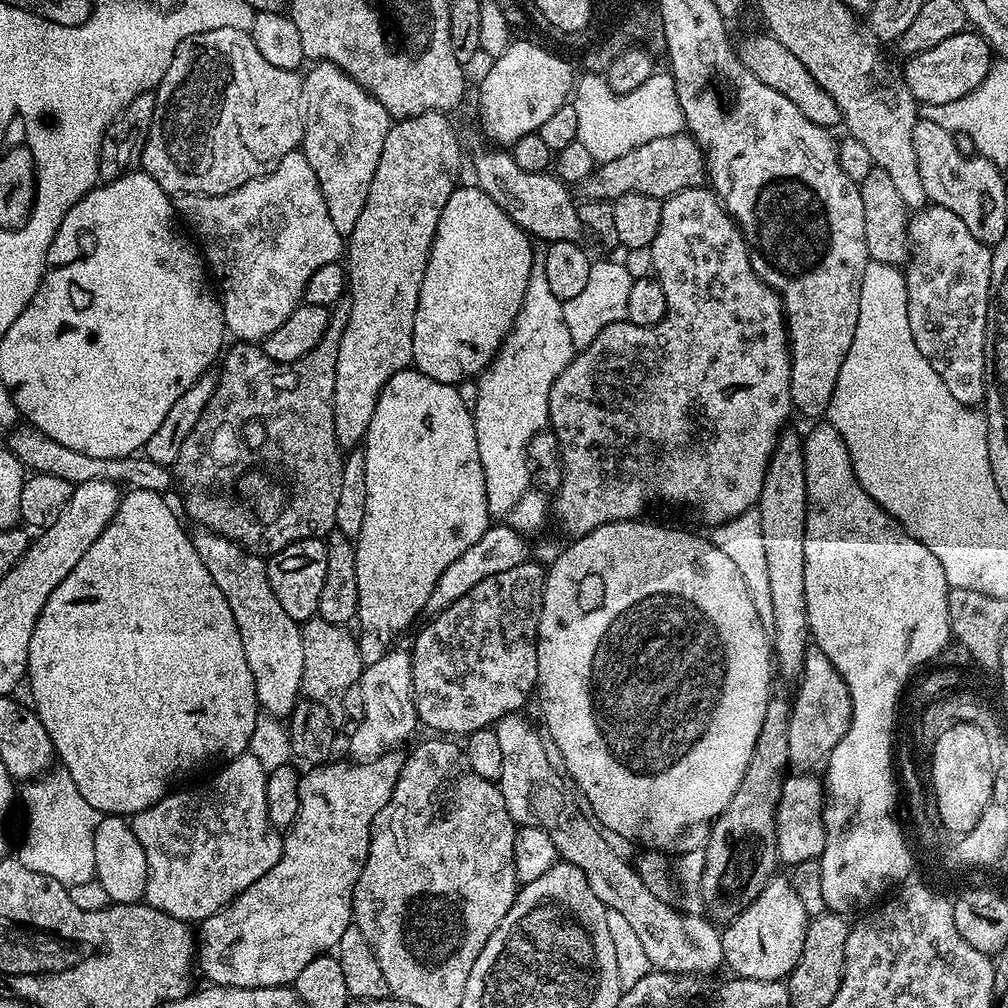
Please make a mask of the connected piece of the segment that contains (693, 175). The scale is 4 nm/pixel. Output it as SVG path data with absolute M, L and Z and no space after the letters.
M679 132L666 138L654 138L652 142L646 142L640 146L634 146L632 150L626 150L622 158L614 158L605 164L596 164L592 173L578 186L579 195L585 200L617 200L622 194L650 194L667 198L678 194L687 188L695 188L703 185L706 180L706 157L700 145L696 143L691 134Z

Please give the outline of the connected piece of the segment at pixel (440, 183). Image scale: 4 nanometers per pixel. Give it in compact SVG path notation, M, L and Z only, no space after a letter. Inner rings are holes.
M427 112L417 116L408 116L404 120L396 120L391 125L386 134L386 142L382 142L382 154L378 158L378 170L374 170L374 182L370 182L370 194L366 194L366 210L358 217L358 223L354 230L346 237L346 292L350 299L348 310L348 321L344 327L344 333L338 346L338 362L336 363L336 373L334 374L334 434L340 443L341 449L355 449L363 441L366 430L370 426L370 418L374 418L374 406L378 406L378 398L390 382L394 374L398 374L402 369L412 364L412 339L414 338L414 314L418 306L420 297L420 287L422 278L426 274L426 262L432 249L432 242L436 237L438 228L438 218L442 206L450 198L450 194L458 186L456 180L460 176L460 140L456 137L456 132L452 129L452 124L448 121L449 117L443 112Z

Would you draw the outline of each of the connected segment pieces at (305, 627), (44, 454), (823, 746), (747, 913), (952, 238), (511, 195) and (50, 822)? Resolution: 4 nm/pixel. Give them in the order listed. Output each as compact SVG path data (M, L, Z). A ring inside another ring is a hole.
M319 618L303 621L300 624L302 638L302 682L301 693L307 699L325 707L332 714L342 713L342 698L346 688L360 683L360 673L366 665L360 656L357 637L348 633L343 624L331 624Z
M17 426L11 429L7 436L7 447L12 449L12 453L20 459L25 469L33 473L54 474L54 478L63 478L73 486L82 482L108 480L117 486L141 488L164 494L167 493L167 488L173 487L174 484L173 473L165 465L150 462L143 454L122 458L90 458L90 454L78 454L78 450L70 450L70 446L62 446L62 442L54 442L54 438L31 426Z
M815 646L809 647L804 668L800 672L798 687L795 689L790 714L790 758L789 765L797 773L808 774L827 761L828 755L838 746L842 734L848 732L852 725L852 699L846 682L842 682L842 674Z
M783 874L773 876L762 894L738 918L727 921L721 931L726 968L742 980L784 980L794 970L798 958L802 958L809 919L791 879Z
M929 203L927 206L913 211L908 221L908 259L906 261L906 290L908 291L908 317L910 318L910 334L914 334L914 346L918 346L918 350L930 362L930 366L934 366L934 370L942 378L942 382L946 382L946 390L950 390L950 394L954 394L954 398L958 398L960 404L969 406L980 406L984 403L984 395L986 394L986 366L984 365L984 343L986 342L986 334L988 328L988 295L990 294L990 270L992 269L992 253L993 249L987 244L978 242L978 238L974 238L974 234L970 234L970 226L966 226L966 222L962 222L962 218L958 218L958 214L953 214L951 210L946 210L942 206Z
M487 146L472 160L472 168L476 171L475 187L480 188L500 209L516 223L529 237L536 236L543 242L553 240L579 241L585 235L580 224L577 201L572 200L569 185L559 180L551 171L531 172L521 170L514 162L511 151L500 146Z
M62 766L53 767L21 788L18 800L24 803L24 841L17 852L15 849L15 859L26 870L46 874L65 886L92 880L96 875L94 834L102 814L78 794L74 778Z

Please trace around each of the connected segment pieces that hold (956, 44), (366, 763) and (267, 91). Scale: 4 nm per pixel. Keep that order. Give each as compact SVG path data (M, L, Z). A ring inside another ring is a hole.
M965 30L954 34L954 38L946 38L946 42L938 42L931 50L922 50L907 57L908 65L902 71L902 78L921 104L941 104L942 102L958 102L978 87L992 69L994 53L984 37L975 30Z
M393 750L382 754L373 760L361 760L359 762L347 762L348 764L334 764L335 762L325 762L307 769L300 778L298 786L298 814L294 818L291 828L283 833L282 854L278 862L254 886L242 890L238 898L234 898L222 910L218 910L210 918L206 918L198 928L198 947L196 950L196 960L198 961L198 972L205 976L209 985L217 984L227 988L283 988L291 985L302 974L306 962L310 962L316 956L325 955L329 950L335 949L338 938L342 938L346 929L353 927L352 919L352 891L362 874L362 866L368 857L368 835L372 833L372 823L374 818L390 802L390 794L394 794L394 786L398 782L398 774L402 774L405 753L400 750Z
M223 28L222 30L206 30L202 34L194 34L190 38L186 38L174 50L174 58L170 62L162 82L154 89L156 94L154 122L150 122L150 134L146 138L142 150L142 158L140 159L142 171L150 178L154 178L154 182L158 182L158 186L162 186L162 190L166 193L189 192L190 194L206 194L207 196L230 194L230 190L238 190L238 186L242 186L254 178L262 178L266 174L270 174L276 169L278 162L282 162L282 158L286 158L286 154L297 151L301 147L304 138L304 116L300 113L301 79L299 71L282 70L278 66L266 62L266 58L262 58L262 54L258 50L258 46L254 46L248 32Z

